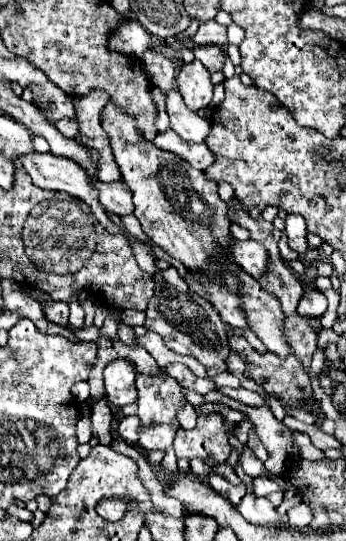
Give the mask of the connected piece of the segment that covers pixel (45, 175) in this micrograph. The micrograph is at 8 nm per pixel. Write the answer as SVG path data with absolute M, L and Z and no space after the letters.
M28 153L28 155L20 157L18 161L20 161L20 165L28 171L28 175L32 177L32 183L34 183L36 187L48 189L48 191L64 191L64 193L68 193L68 195L72 195L72 197L78 197L78 199L86 201L86 203L90 205L94 217L98 219L98 223L104 225L106 231L120 235L120 229L108 219L104 207L98 203L96 189L92 189L92 177L88 177L86 171L84 171L78 163L74 163L74 161L70 161L70 159L64 159L64 157L58 157L58 155L52 155L52 153Z

